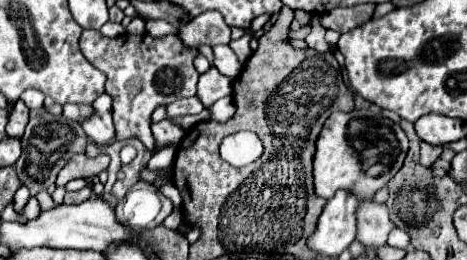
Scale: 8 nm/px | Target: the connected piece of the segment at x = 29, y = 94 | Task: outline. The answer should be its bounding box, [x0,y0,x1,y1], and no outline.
[19,88,45,108]

